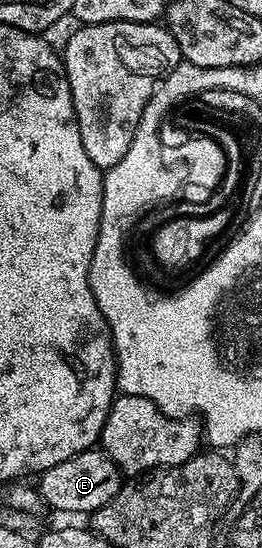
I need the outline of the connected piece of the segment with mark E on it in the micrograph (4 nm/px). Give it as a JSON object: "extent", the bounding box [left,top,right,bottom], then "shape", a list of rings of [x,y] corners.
{"extent":[38,447,122,515],"shape":[[[93,447],[70,459],[62,459],[62,463],[54,463],[54,467],[39,474],[38,481],[40,499],[47,508],[49,505],[60,513],[91,515],[98,512],[106,503],[110,503],[114,495],[118,495],[122,474],[103,448]]]}

